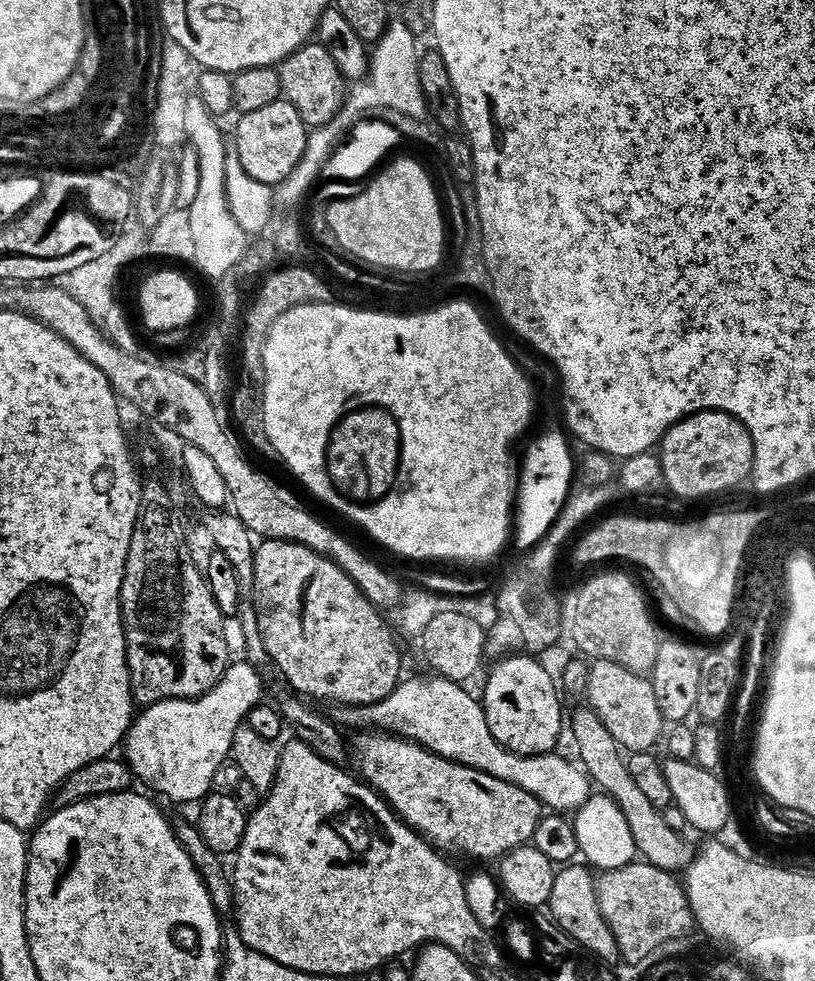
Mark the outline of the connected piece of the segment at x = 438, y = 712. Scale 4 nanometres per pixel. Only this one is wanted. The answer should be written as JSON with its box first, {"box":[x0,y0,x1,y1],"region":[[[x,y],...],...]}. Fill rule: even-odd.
{"box":[330,678,594,814],"region":[[[431,678],[432,680],[408,680],[405,679],[393,690],[388,697],[377,704],[365,704],[363,706],[336,706],[330,712],[331,719],[337,725],[351,730],[379,730],[384,734],[402,740],[411,740],[414,744],[420,744],[426,750],[430,750],[435,756],[443,760],[449,760],[455,764],[461,764],[467,768],[478,770],[482,774],[490,774],[490,778],[498,778],[502,782],[510,782],[510,786],[518,786],[518,790],[526,790],[545,809],[556,814],[572,814],[584,805],[588,797],[593,795],[594,785],[588,778],[579,763],[571,764],[563,760],[560,754],[549,754],[547,756],[519,756],[506,746],[502,746],[490,734],[484,705],[479,699],[476,700],[467,692],[464,684],[456,684],[453,680],[443,678]]]}

